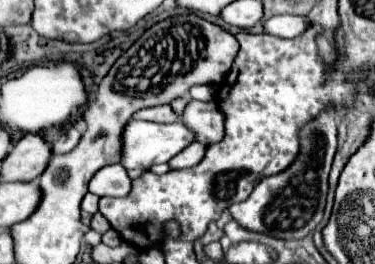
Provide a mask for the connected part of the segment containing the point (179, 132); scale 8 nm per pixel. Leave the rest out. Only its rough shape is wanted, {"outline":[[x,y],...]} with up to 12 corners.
{"outline":[[131,119],[121,165],[147,171],[193,141],[183,123]]}

